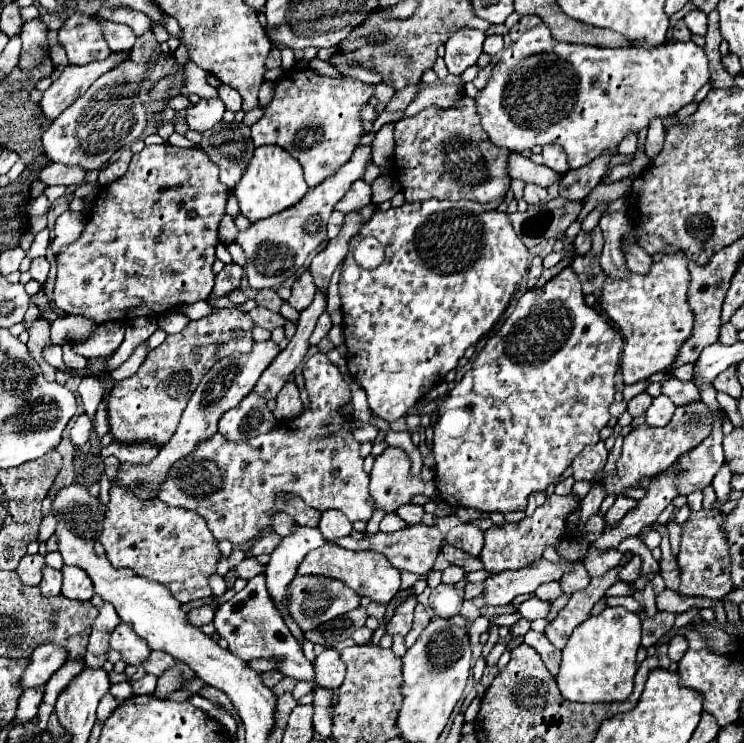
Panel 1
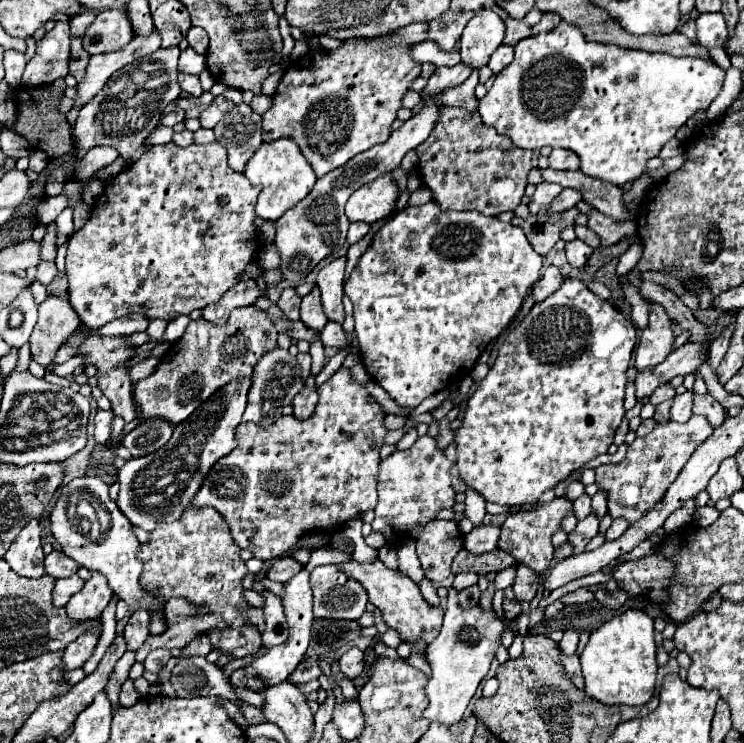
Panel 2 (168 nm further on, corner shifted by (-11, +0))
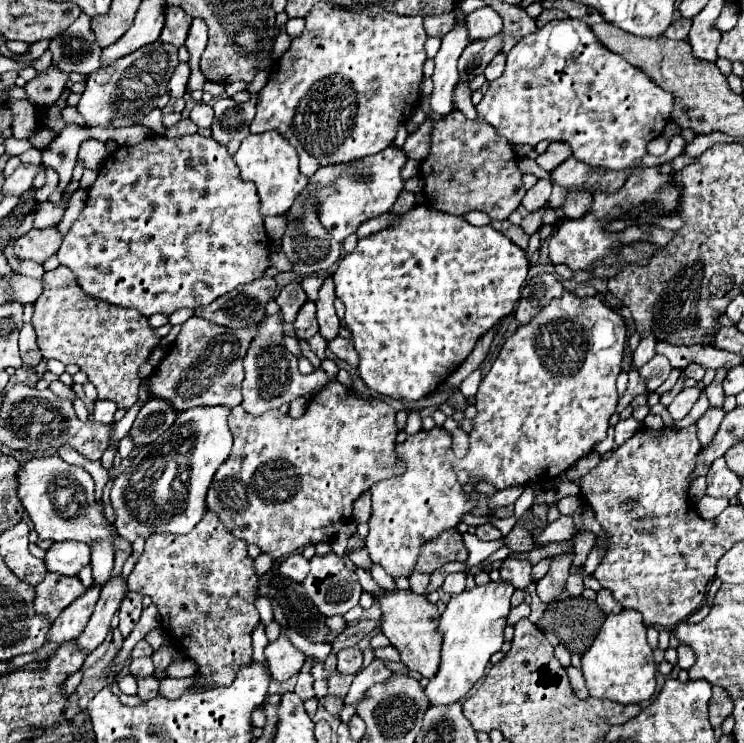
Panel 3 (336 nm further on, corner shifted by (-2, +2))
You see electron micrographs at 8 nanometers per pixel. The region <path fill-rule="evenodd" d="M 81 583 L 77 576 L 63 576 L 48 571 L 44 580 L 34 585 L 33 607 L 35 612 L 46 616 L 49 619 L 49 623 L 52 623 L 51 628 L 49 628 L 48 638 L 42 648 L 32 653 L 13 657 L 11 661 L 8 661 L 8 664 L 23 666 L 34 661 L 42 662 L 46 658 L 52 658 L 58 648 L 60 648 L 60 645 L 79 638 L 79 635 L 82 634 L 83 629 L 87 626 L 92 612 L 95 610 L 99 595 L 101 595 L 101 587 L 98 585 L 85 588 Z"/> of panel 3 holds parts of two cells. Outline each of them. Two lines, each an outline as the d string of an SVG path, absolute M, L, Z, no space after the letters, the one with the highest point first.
M47 572L44 580L34 585L33 607L35 612L49 619L55 619L74 600L85 593L85 586L77 576L63 576Z
M92 585L85 589L85 593L74 600L52 623L49 628L46 644L42 648L32 653L25 653L19 657L13 657L8 661L10 665L23 666L27 663L52 658L56 654L60 645L66 642L74 641L82 634L83 629L87 626L92 612L95 610L97 601L101 595L101 587Z

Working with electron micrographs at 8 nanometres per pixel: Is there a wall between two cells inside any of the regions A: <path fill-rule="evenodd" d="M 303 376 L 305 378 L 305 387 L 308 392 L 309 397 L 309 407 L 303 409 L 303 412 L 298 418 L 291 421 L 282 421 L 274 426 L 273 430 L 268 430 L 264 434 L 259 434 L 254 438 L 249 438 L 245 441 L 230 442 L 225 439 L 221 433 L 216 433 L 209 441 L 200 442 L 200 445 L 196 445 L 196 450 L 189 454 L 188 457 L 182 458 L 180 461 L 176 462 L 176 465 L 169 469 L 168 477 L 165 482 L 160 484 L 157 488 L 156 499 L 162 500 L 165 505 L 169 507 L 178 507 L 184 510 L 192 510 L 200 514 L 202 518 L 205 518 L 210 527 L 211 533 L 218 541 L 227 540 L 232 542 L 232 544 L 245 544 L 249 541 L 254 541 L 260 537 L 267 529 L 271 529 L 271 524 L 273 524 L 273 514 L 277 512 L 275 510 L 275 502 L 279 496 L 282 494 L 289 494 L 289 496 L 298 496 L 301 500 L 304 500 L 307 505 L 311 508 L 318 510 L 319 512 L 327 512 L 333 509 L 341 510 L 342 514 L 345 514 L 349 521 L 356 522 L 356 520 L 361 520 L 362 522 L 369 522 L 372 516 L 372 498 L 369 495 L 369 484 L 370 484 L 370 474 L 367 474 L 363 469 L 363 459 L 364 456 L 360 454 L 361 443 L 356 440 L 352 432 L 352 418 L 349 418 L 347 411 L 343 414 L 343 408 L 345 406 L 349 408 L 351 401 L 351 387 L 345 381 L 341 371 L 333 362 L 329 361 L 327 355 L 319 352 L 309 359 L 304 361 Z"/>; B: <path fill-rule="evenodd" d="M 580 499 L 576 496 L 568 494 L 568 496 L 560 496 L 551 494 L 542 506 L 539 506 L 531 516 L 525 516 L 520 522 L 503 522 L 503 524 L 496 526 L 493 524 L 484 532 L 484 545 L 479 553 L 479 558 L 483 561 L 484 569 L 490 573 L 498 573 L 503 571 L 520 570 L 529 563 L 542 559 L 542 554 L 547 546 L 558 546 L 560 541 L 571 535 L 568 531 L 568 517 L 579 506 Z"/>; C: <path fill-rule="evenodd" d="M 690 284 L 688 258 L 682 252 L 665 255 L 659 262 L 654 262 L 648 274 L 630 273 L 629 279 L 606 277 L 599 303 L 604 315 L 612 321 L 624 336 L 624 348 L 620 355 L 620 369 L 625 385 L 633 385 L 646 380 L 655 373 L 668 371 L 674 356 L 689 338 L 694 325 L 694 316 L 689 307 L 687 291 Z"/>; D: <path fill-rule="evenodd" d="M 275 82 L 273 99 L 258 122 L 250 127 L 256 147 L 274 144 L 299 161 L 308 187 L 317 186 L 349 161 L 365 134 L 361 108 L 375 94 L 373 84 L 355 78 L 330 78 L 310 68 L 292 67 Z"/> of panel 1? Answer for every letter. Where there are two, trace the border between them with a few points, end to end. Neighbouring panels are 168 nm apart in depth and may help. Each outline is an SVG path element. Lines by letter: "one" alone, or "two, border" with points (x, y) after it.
A: one
B: one
C: one
D: one

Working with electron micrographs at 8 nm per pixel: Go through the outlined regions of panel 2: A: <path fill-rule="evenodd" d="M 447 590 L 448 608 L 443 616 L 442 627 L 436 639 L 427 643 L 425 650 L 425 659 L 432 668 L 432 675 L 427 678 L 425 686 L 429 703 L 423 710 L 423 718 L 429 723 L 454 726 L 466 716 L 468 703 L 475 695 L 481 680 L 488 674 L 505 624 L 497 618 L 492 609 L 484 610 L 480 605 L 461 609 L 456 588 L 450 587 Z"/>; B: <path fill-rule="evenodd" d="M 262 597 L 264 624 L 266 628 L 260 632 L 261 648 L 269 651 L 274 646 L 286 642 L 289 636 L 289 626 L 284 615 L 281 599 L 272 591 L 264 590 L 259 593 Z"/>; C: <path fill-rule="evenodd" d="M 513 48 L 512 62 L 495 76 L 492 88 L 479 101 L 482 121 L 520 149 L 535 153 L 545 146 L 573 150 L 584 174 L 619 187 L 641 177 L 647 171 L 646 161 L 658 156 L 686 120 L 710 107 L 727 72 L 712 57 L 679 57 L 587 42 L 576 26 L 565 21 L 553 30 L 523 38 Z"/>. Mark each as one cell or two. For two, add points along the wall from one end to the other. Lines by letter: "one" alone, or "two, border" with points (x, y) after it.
A: one
B: one
C: one

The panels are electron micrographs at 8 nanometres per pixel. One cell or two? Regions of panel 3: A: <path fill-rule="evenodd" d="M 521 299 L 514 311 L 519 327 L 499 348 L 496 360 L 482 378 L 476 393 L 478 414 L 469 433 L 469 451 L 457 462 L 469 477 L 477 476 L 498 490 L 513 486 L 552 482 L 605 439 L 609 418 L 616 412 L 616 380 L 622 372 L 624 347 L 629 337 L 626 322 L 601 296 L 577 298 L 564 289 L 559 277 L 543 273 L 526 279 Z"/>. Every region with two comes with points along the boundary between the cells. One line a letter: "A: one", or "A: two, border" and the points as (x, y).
A: two, border (564, 289), (559, 297), (552, 299), (528, 323), (519, 327)

